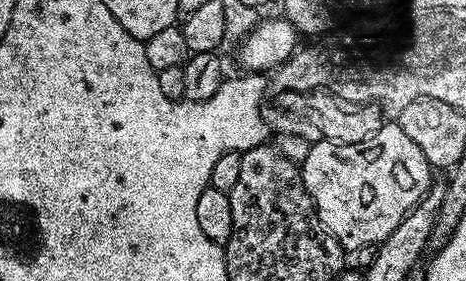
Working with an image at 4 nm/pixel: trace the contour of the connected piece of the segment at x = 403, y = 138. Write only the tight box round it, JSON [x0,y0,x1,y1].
[301,122,433,250]

